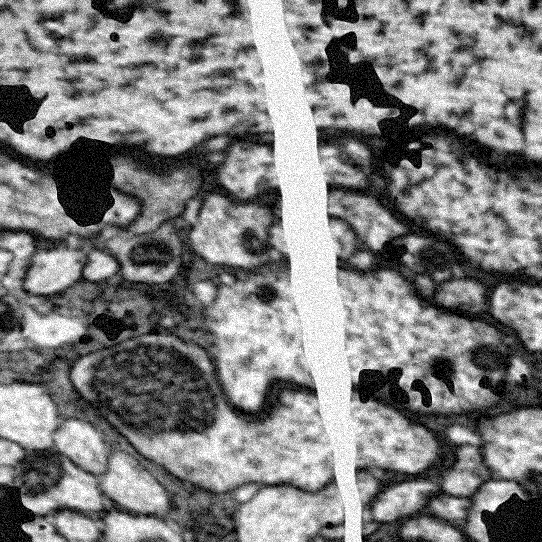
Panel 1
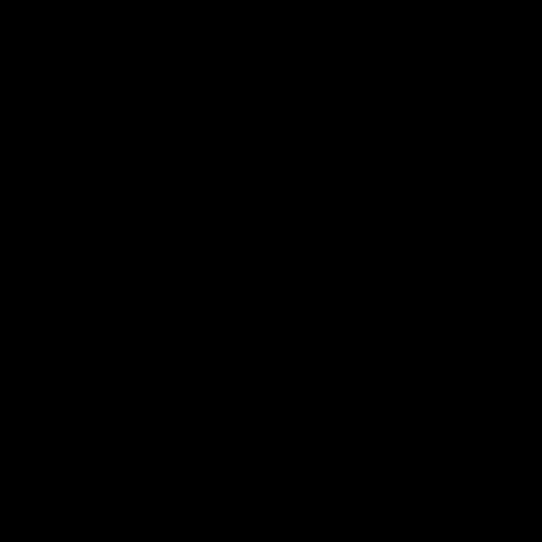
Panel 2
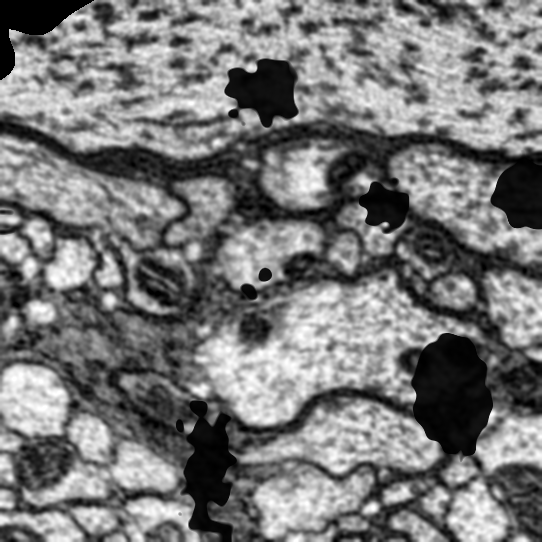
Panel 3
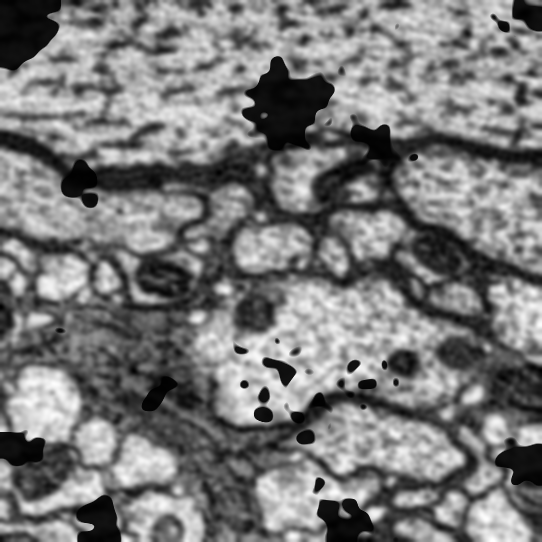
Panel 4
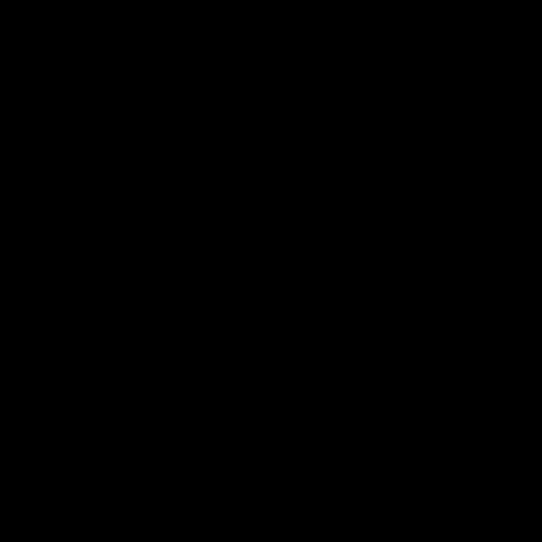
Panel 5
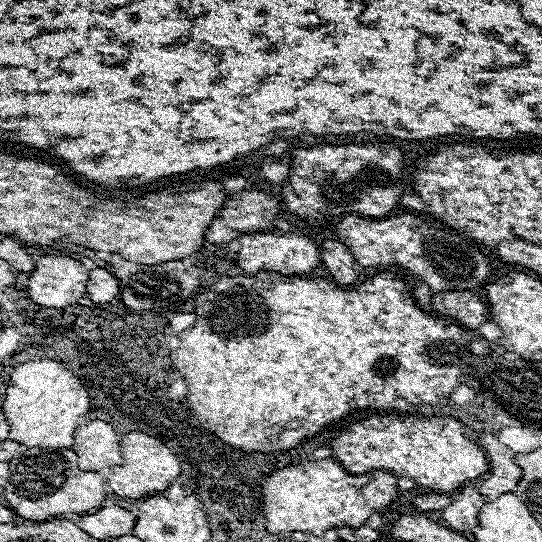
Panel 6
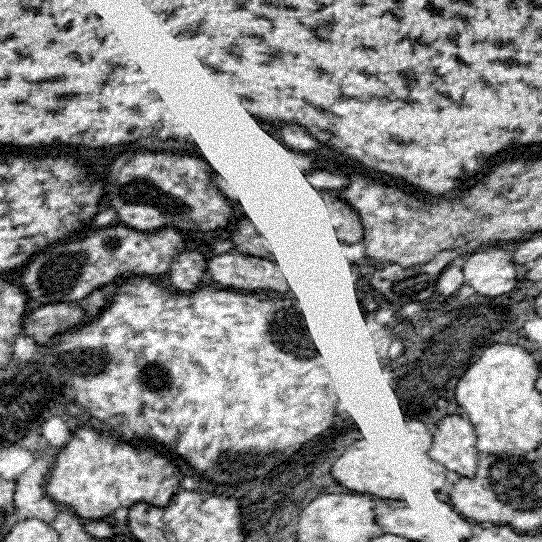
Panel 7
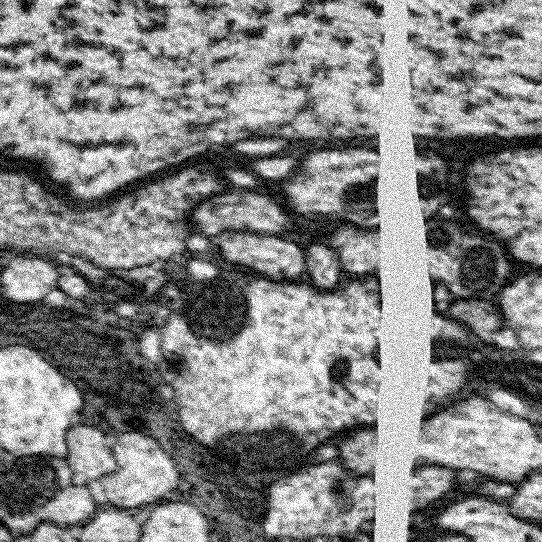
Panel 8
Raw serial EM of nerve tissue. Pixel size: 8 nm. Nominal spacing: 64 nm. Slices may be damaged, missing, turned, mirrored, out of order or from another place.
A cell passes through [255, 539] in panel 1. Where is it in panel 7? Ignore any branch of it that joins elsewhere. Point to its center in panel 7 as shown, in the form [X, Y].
[189, 527]

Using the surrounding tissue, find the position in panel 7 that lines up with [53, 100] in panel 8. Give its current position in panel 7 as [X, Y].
[491, 99]

